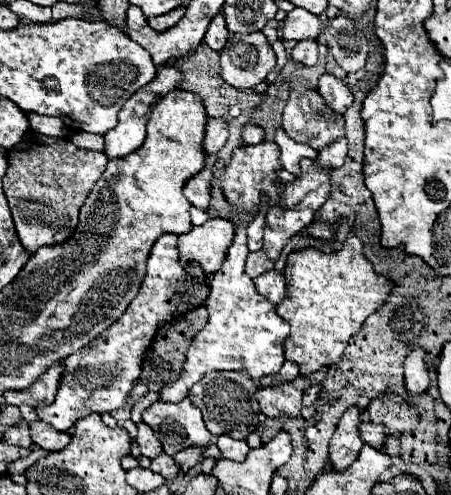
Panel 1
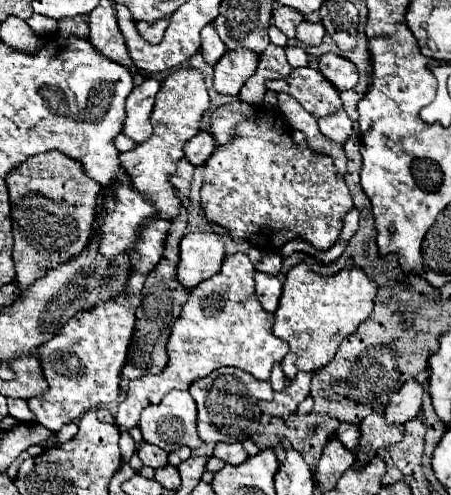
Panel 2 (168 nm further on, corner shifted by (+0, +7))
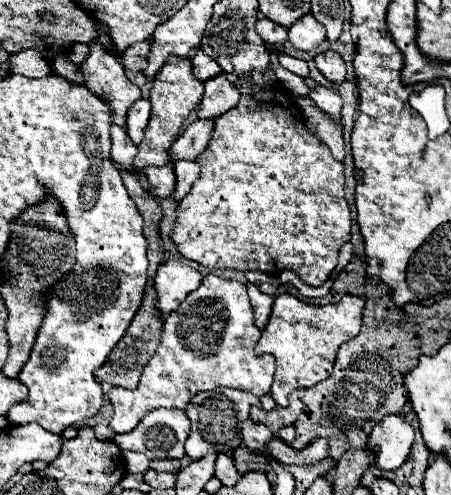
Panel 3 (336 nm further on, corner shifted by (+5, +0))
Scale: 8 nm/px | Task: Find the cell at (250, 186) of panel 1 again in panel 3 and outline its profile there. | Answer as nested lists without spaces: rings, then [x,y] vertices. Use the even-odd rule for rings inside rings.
[[[271,68],[267,70],[265,78],[269,82],[267,88],[257,88],[247,78],[237,78],[235,86],[241,90],[241,100],[225,116],[219,116],[215,120],[213,138],[211,138],[207,150],[201,156],[197,156],[197,164],[201,166],[201,176],[199,176],[199,180],[195,180],[191,192],[179,204],[177,228],[173,230],[171,238],[179,246],[179,252],[185,258],[197,260],[197,262],[201,262],[203,266],[207,266],[211,270],[215,270],[215,268],[235,268],[235,270],[243,270],[243,272],[247,272],[247,270],[261,270],[261,272],[267,272],[267,274],[279,274],[281,270],[289,268],[289,270],[295,270],[301,276],[303,282],[307,282],[311,286],[319,286],[319,284],[323,284],[329,278],[329,274],[337,266],[339,248],[345,242],[349,242],[349,238],[351,238],[349,236],[351,216],[349,216],[349,206],[347,206],[347,202],[343,198],[343,182],[345,182],[343,164],[333,158],[333,154],[329,152],[327,146],[323,146],[315,136],[309,134],[309,130],[305,128],[305,120],[303,120],[297,104],[289,96],[285,96],[287,92],[283,92],[283,86],[277,82],[277,78],[275,78],[275,74],[273,74]]]

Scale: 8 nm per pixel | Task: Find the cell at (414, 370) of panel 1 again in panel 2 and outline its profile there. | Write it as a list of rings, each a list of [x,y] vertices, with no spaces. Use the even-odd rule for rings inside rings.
[[[408,381],[398,393],[390,397],[390,403],[384,407],[384,417],[388,425],[406,425],[408,421],[420,415],[422,403],[422,385]]]

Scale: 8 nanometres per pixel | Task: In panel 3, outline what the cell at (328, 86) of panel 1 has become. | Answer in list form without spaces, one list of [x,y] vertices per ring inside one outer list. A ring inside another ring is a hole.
[[[323,52],[315,56],[315,64],[319,72],[333,84],[341,84],[345,80],[345,62],[337,52]]]

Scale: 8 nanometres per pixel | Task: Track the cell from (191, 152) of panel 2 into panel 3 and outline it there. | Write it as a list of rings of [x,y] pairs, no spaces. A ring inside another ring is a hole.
[[[177,160],[175,162],[175,176],[177,176],[177,188],[175,188],[173,196],[177,200],[183,200],[199,176],[199,164],[195,160],[189,160],[189,162]]]

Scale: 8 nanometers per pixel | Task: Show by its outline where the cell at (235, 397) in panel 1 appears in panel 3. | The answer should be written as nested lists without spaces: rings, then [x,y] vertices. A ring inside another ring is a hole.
[[[217,388],[213,392],[199,392],[197,396],[193,396],[187,408],[187,416],[191,420],[191,432],[185,440],[187,456],[199,460],[211,452],[231,454],[243,442],[241,424],[249,418],[251,406],[259,406],[259,398],[235,388]]]

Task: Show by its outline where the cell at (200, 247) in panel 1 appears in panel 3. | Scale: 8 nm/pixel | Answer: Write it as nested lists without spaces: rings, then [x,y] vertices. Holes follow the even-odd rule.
[[[169,258],[161,264],[155,276],[155,290],[157,290],[157,308],[163,314],[169,314],[177,310],[177,306],[187,298],[189,292],[193,292],[197,286],[201,286],[201,280],[205,276],[185,264],[183,260]]]

